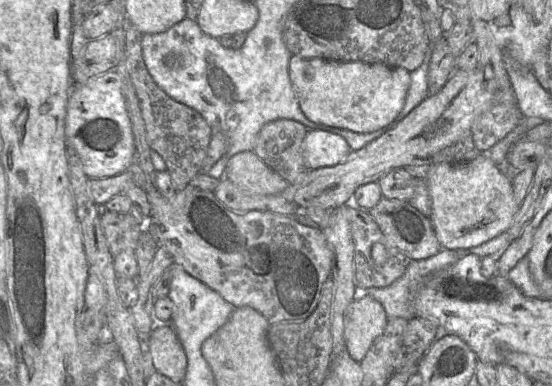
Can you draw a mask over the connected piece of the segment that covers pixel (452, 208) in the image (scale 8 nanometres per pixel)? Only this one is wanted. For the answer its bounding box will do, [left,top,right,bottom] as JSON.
[426,153,519,250]

